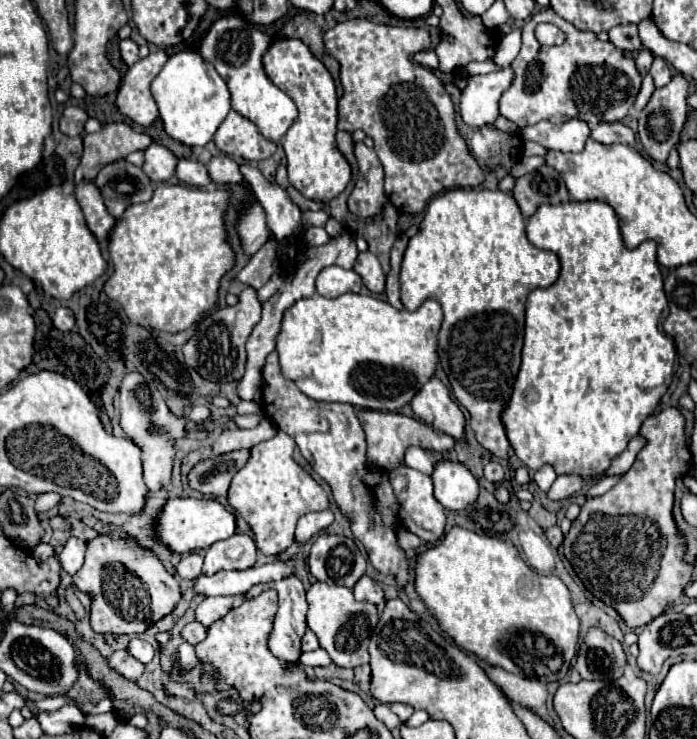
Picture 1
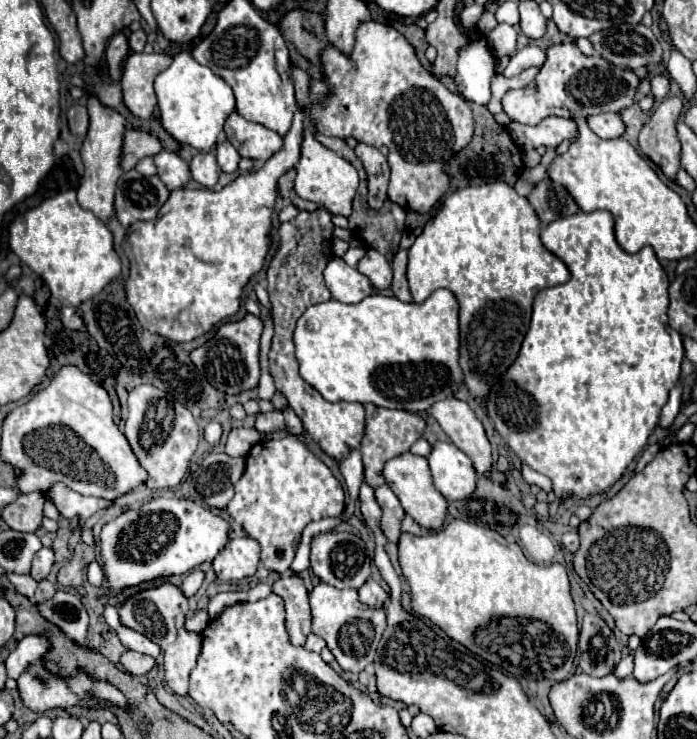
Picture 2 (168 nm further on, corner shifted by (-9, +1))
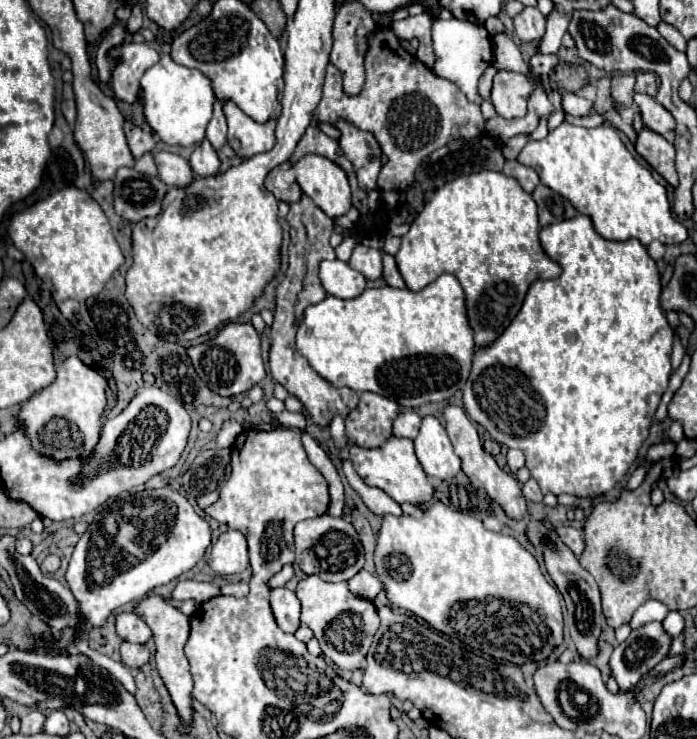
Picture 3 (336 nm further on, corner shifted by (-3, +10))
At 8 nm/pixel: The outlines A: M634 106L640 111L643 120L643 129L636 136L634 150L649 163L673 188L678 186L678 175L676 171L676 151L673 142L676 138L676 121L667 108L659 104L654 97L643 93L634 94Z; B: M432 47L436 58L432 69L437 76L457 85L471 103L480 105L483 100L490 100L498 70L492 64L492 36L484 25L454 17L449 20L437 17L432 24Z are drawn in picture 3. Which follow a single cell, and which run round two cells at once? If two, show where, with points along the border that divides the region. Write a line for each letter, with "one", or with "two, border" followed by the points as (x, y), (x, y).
A: two, border (644, 126), (646, 125), (655, 130), (671, 143)
B: two, border (491, 64), (482, 72), (477, 83), (478, 93), (484, 99)

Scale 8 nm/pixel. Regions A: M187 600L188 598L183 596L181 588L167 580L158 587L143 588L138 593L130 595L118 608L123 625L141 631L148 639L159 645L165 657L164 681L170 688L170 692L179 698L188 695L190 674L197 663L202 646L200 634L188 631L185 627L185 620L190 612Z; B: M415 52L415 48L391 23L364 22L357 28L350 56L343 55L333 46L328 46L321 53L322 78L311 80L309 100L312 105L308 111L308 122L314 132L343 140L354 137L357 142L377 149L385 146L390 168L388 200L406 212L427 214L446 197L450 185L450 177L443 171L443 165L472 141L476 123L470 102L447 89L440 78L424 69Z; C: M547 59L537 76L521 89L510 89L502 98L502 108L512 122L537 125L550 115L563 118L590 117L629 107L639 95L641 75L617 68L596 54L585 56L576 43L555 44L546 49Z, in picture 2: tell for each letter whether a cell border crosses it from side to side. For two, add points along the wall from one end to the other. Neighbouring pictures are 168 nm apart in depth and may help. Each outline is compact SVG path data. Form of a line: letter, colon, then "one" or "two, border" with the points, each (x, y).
A: one
B: one
C: one

